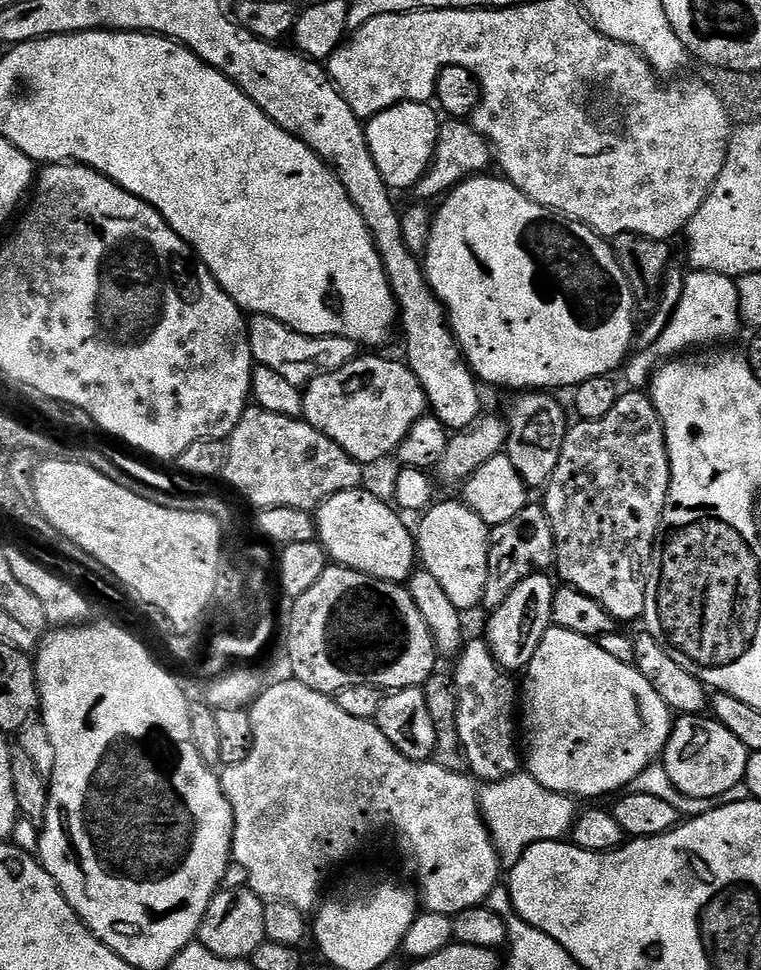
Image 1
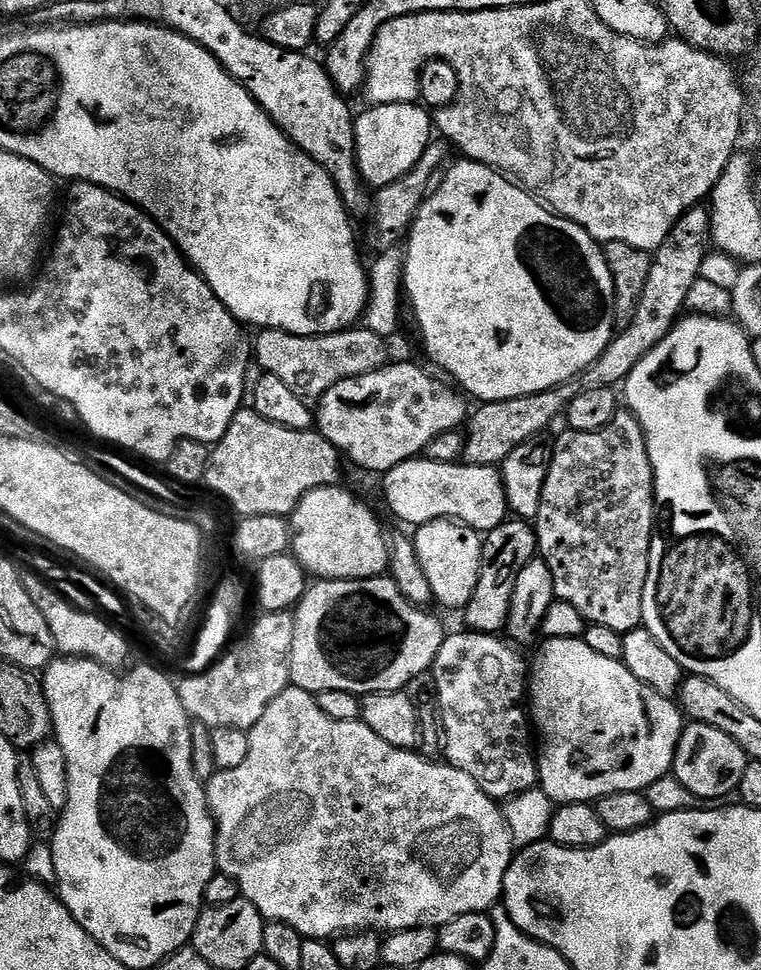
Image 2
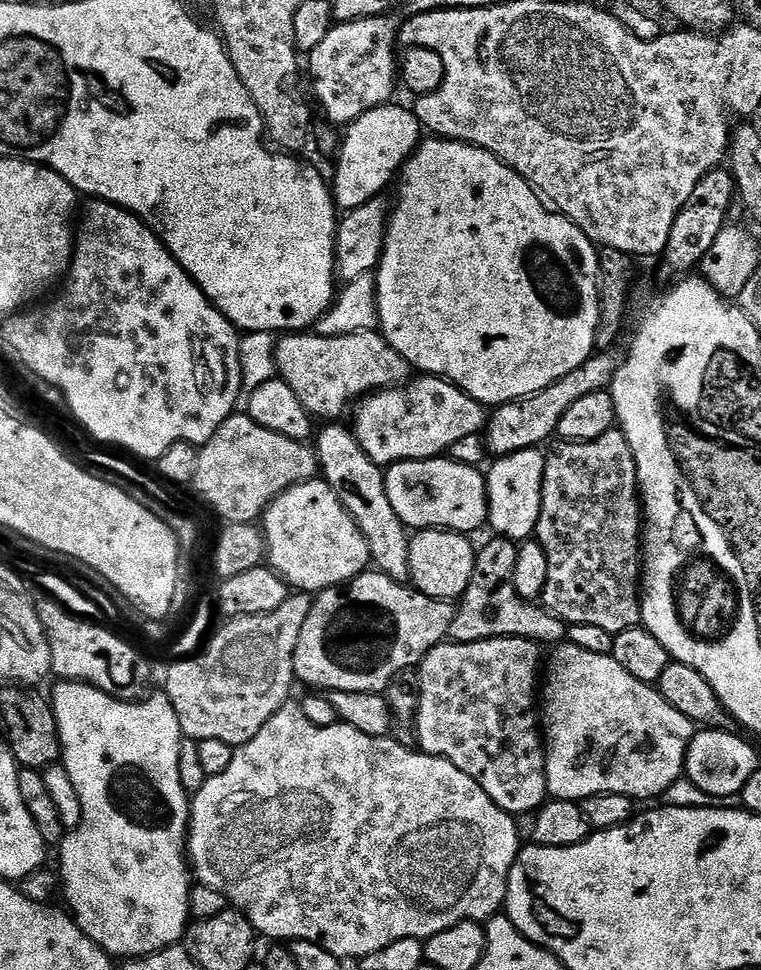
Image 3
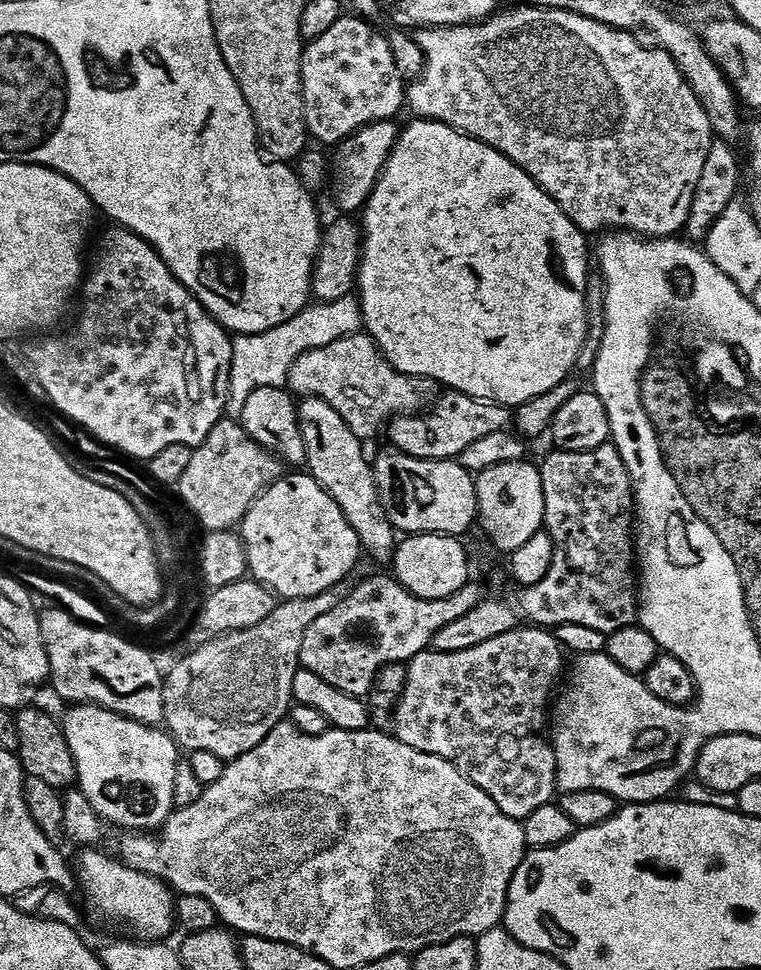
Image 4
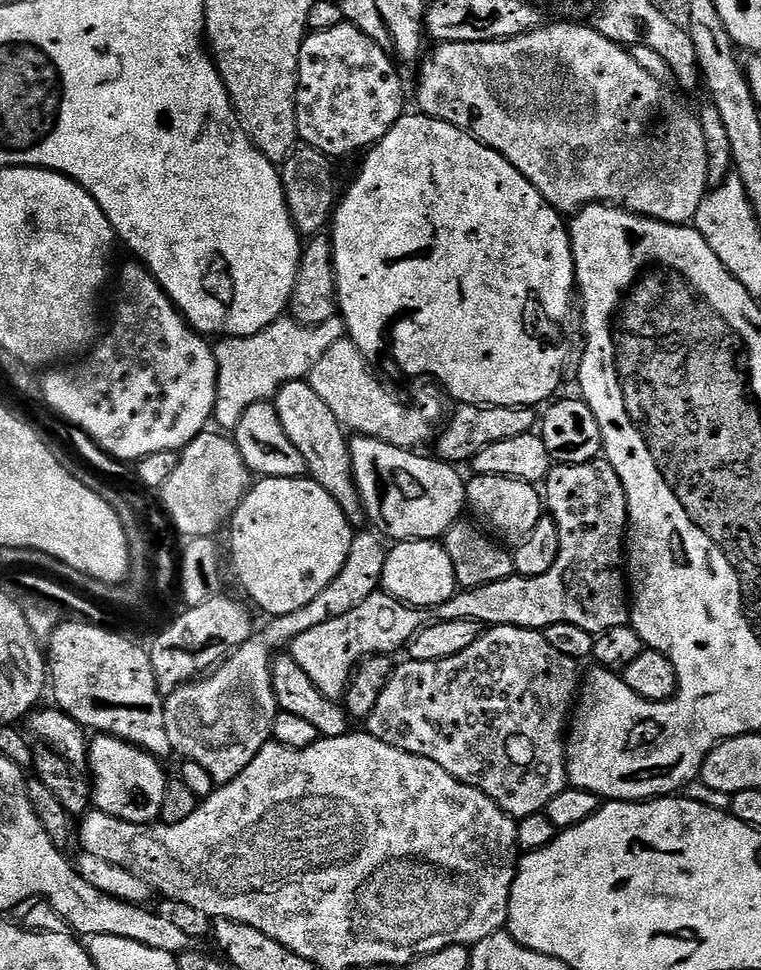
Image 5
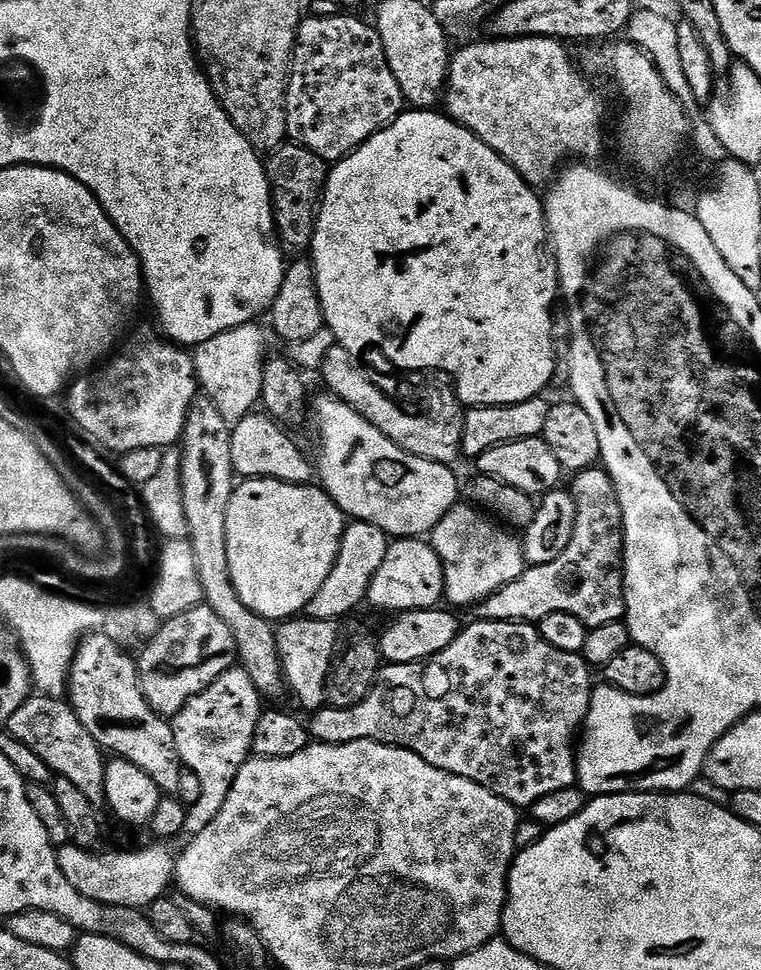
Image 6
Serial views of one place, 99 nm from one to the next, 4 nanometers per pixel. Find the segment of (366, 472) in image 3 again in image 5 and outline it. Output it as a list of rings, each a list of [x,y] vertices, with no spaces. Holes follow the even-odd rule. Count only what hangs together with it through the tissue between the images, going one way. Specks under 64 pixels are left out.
[[[307,379],[287,381],[275,395],[274,403],[286,434],[290,434],[290,442],[294,442],[294,446],[302,450],[302,458],[306,458],[307,475],[317,480],[334,498],[334,502],[342,506],[349,524],[360,526],[366,520],[366,509],[364,499],[356,488],[356,475],[352,472],[352,445],[344,425],[334,418],[334,410],[318,398]]]

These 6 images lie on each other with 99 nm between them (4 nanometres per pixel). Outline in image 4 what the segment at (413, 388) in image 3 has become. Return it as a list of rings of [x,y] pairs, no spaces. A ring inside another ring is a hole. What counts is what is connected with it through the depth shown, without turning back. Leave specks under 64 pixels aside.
[[[448,390],[423,414],[397,416],[389,423],[386,436],[392,439],[391,447],[406,456],[419,460],[456,460],[462,450],[468,449],[473,442],[505,431],[513,420],[511,407],[496,404],[492,400],[475,400],[473,396]]]

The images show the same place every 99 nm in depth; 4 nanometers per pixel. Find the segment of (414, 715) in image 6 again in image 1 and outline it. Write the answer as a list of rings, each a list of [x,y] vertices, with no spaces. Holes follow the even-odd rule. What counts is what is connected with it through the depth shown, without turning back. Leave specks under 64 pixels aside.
[[[469,639],[455,657],[456,733],[466,768],[477,781],[491,782],[521,771],[518,751],[518,684],[497,662],[487,639]]]

